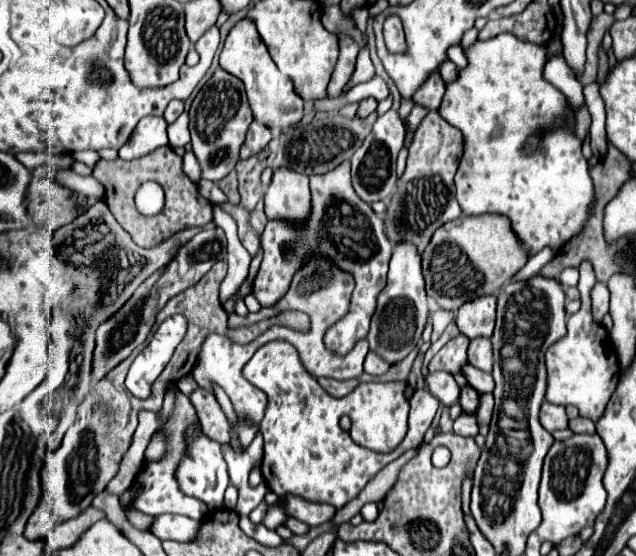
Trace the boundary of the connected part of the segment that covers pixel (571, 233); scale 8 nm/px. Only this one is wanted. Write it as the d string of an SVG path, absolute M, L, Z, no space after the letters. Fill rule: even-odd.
M501 33L487 41L475 41L463 51L467 57L467 67L459 71L455 81L447 83L439 107L439 115L453 127L459 127L465 139L455 175L457 201L465 215L499 213L509 217L513 231L529 257L545 247L559 251L565 243L569 243L569 239L577 237L585 229L589 215L593 215L595 189L589 177L587 159L581 153L581 141L575 135L575 117L567 109L567 99L543 77L547 47ZM531 135L539 135L539 145L529 153L525 143Z

